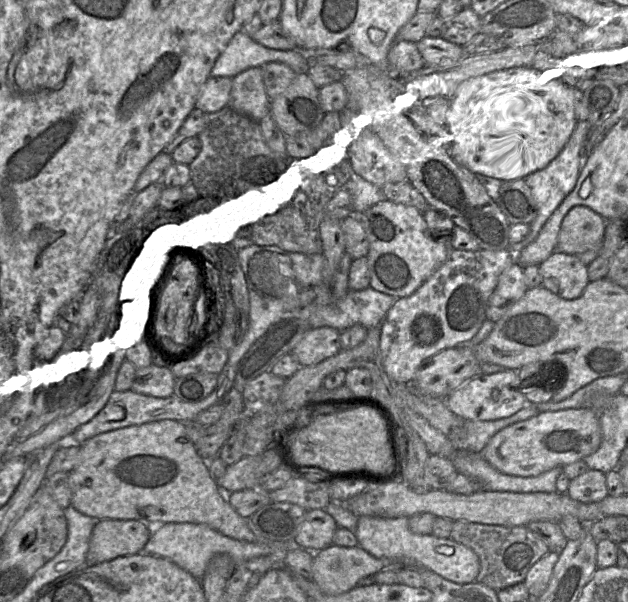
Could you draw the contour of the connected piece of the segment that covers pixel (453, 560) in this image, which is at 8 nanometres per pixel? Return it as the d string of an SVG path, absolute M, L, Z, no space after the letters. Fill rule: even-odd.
M358 517L354 532L358 546L376 558L386 558L392 563L397 563L401 568L426 568L458 584L476 581L480 571L480 561L471 548L450 537L438 538L432 534L415 534L409 529L408 518Z

